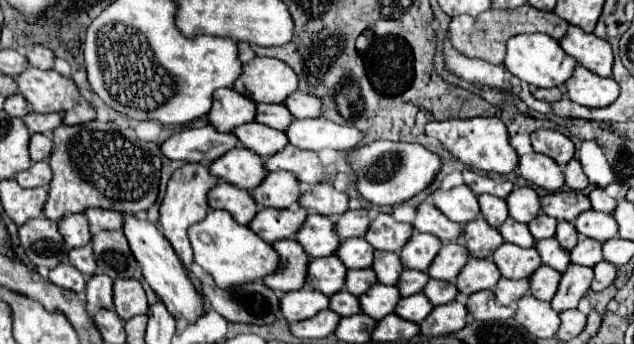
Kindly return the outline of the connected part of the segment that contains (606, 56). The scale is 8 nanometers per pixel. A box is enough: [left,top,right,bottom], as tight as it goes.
[558,26,612,78]

